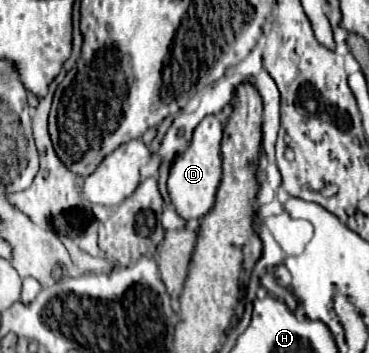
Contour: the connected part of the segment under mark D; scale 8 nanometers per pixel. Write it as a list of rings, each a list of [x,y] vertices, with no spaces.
[[[215,115],[205,117],[197,125],[187,151],[179,155],[171,167],[167,187],[169,187],[171,203],[177,215],[183,219],[201,219],[215,205],[215,193],[221,181],[221,135],[223,135],[221,121]]]

